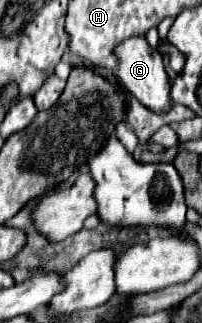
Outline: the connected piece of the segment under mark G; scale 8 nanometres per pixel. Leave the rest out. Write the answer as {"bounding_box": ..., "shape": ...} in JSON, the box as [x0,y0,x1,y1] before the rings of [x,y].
{"bounding_box":[114,35,170,113],"shape":[[[136,35],[136,37],[124,39],[122,43],[118,43],[114,53],[118,57],[116,77],[122,83],[122,87],[130,95],[134,95],[142,105],[146,105],[148,109],[152,109],[156,113],[164,113],[166,109],[170,109],[170,99],[168,99],[170,81],[168,81],[168,75],[164,71],[162,55],[158,53],[158,49],[152,49],[142,35]]]}

